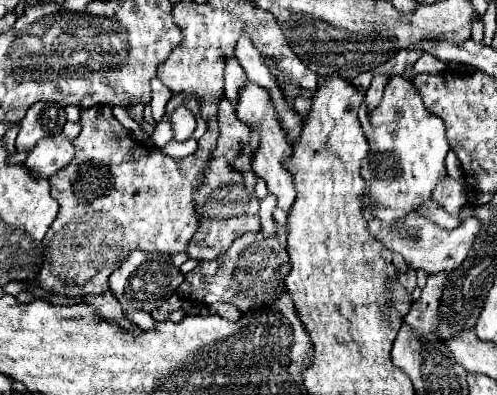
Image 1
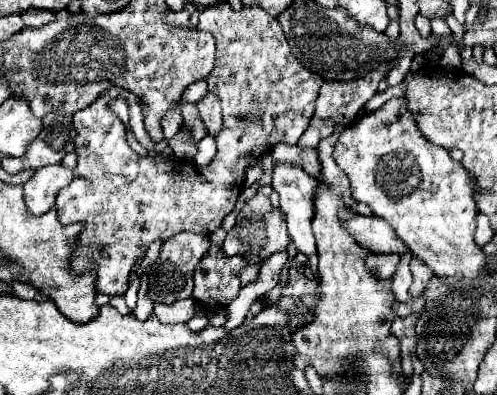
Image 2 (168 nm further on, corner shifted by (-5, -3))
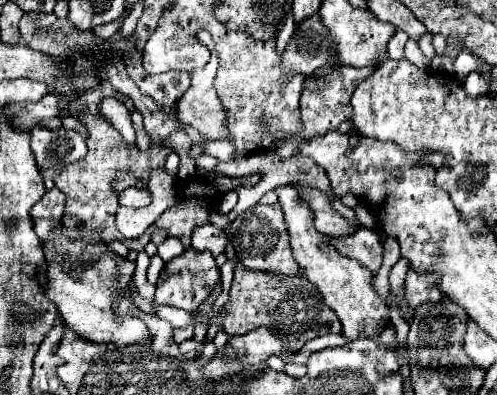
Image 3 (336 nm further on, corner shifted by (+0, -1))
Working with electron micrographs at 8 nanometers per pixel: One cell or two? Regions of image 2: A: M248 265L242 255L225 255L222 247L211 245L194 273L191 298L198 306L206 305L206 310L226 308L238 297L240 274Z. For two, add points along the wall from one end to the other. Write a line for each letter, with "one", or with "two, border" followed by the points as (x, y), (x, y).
A: one

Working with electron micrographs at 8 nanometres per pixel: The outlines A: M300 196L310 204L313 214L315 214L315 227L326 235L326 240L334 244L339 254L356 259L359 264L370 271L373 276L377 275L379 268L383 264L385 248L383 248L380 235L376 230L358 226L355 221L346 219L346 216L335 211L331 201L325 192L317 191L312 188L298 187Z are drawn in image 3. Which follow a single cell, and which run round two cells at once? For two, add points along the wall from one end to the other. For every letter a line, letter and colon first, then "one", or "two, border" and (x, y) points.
A: two, border (358, 226), (352, 234), (346, 236), (326, 236)

